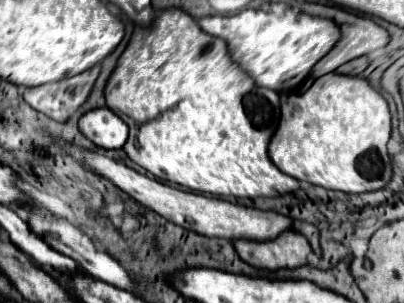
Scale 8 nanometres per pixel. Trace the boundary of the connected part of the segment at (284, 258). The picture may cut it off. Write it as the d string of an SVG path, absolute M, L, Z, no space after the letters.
M288 229L270 241L250 241L234 239L234 249L242 261L260 269L280 269L280 267L300 267L308 263L310 243L304 235Z

